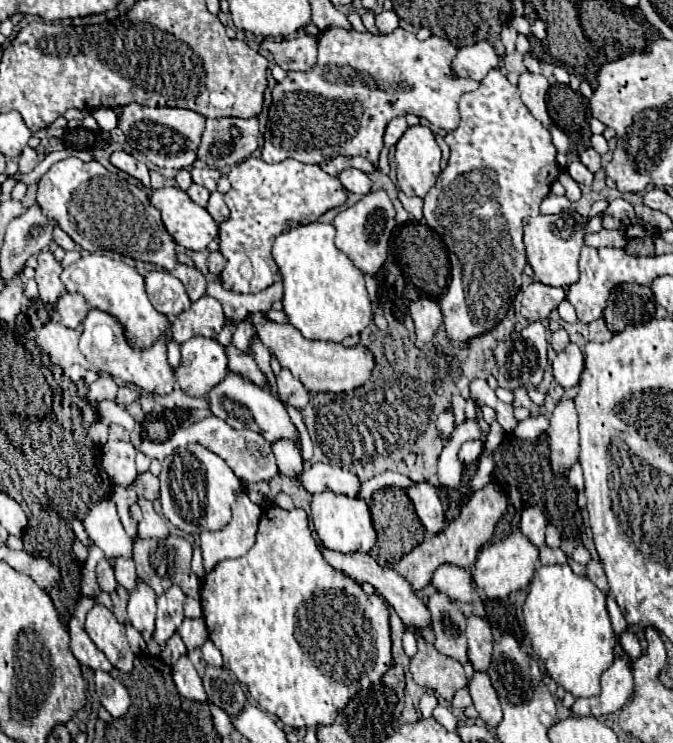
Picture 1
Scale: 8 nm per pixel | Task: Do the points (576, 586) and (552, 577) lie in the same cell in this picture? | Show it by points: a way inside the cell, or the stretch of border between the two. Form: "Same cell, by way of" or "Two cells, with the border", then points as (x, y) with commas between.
Same cell, by way of (561, 589)

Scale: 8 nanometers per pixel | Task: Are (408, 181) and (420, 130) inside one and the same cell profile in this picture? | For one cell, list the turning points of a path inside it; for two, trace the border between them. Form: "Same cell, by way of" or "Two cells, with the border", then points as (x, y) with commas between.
Same cell, by way of (421, 169)

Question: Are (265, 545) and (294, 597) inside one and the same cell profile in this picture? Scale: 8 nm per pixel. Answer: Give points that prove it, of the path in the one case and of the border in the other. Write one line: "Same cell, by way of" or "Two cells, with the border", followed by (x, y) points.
Same cell, by way of (280, 571)

